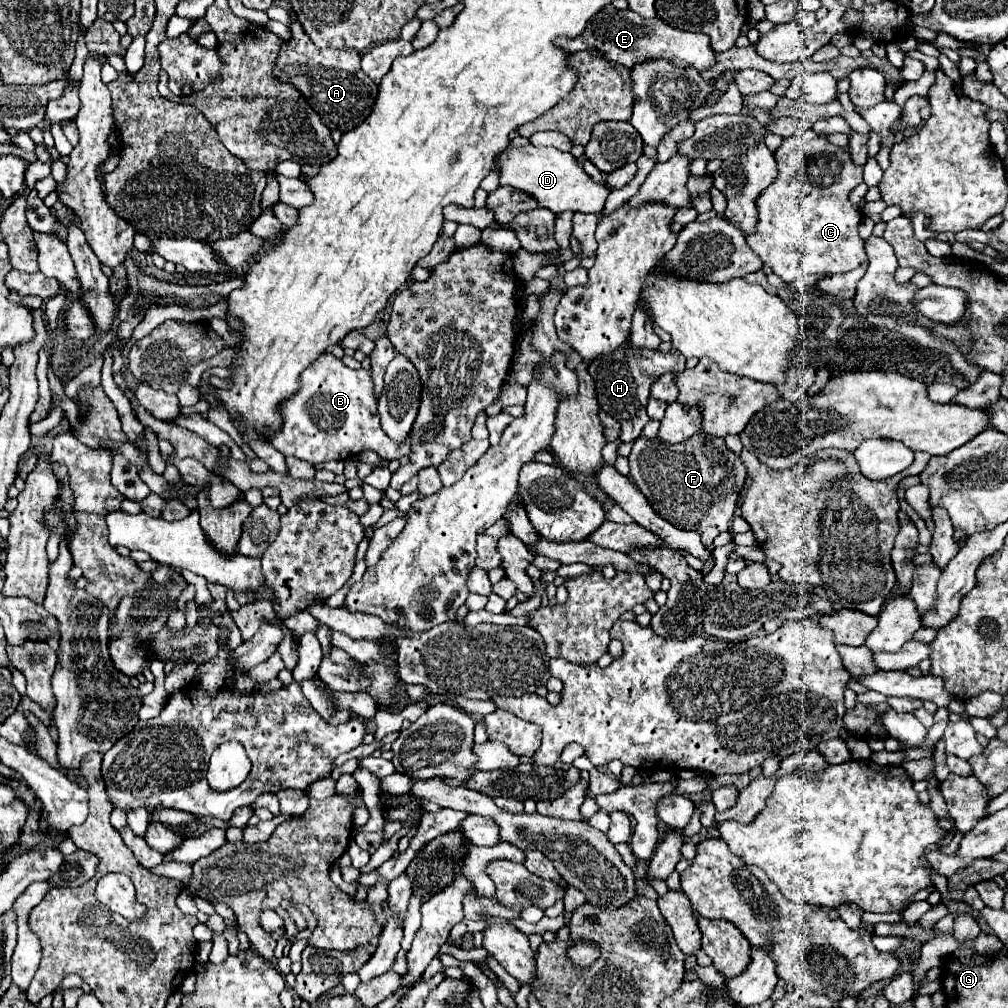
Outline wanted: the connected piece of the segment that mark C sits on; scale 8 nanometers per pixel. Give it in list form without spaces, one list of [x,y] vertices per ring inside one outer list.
[[[793,136],[785,138],[779,150],[775,152],[777,162],[777,178],[773,184],[759,196],[757,210],[759,210],[759,224],[757,234],[747,238],[751,250],[763,260],[763,264],[771,266],[777,276],[785,282],[793,282],[801,276],[809,274],[843,274],[847,270],[857,268],[867,260],[865,242],[859,238],[859,222],[861,214],[855,204],[849,202],[849,192],[863,182],[863,170],[851,160],[847,150],[839,152],[809,152],[809,150],[795,150]]]

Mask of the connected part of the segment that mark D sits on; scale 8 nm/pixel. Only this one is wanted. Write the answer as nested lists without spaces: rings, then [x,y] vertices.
[[[533,144],[515,148],[509,146],[497,158],[493,168],[499,174],[499,186],[511,186],[535,198],[541,208],[551,210],[553,214],[561,212],[601,212],[605,198],[609,196],[609,188],[591,180],[585,170],[575,162],[571,152],[561,152],[557,148],[537,148]]]

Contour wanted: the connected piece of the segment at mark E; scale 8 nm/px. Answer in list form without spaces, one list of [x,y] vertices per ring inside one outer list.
[[[613,4],[605,6],[591,22],[587,22],[587,30],[579,34],[579,38],[555,38],[555,44],[567,50],[567,54],[575,54],[581,50],[599,50],[603,56],[611,62],[623,64],[623,66],[633,66],[637,62],[645,62],[649,58],[665,58],[673,62],[675,66],[693,66],[699,72],[707,70],[715,64],[713,48],[709,44],[709,38],[705,34],[691,34],[691,32],[681,32],[671,26],[667,26],[663,20],[653,18],[645,20],[639,14],[631,10],[617,10]]]

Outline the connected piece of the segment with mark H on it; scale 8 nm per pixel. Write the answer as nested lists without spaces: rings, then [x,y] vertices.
[[[623,342],[623,346],[619,346],[619,350],[605,354],[603,358],[597,358],[595,362],[589,362],[587,372],[591,374],[591,378],[595,382],[597,400],[599,400],[599,406],[601,406],[599,420],[603,422],[605,440],[613,442],[613,440],[621,438],[621,442],[635,442],[641,436],[643,426],[649,422],[649,416],[647,416],[647,410],[645,410],[649,392],[645,392],[645,384],[649,384],[647,386],[647,390],[649,390],[651,384],[661,374],[681,372],[683,368],[685,368],[685,358],[677,350],[661,352],[661,350],[647,350],[647,348],[635,348],[635,346],[627,348],[627,342]]]

